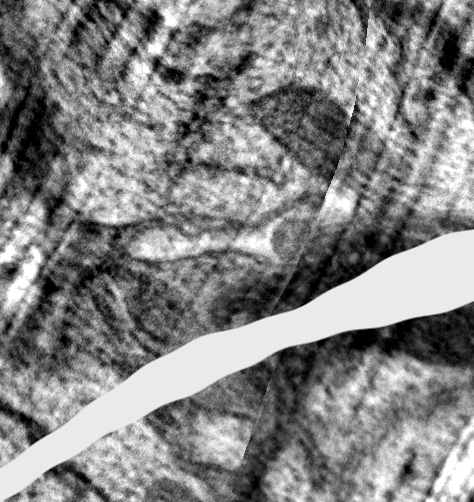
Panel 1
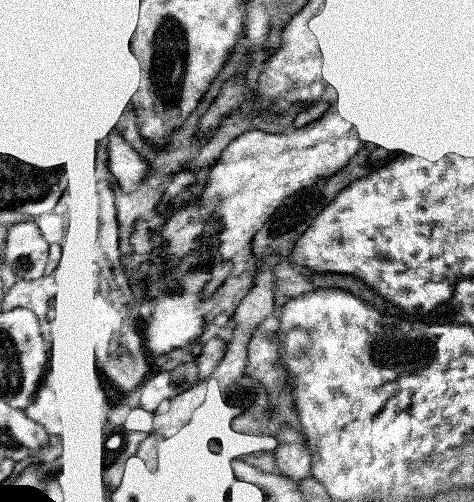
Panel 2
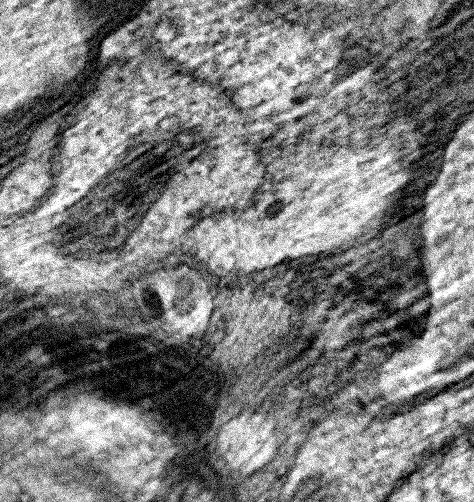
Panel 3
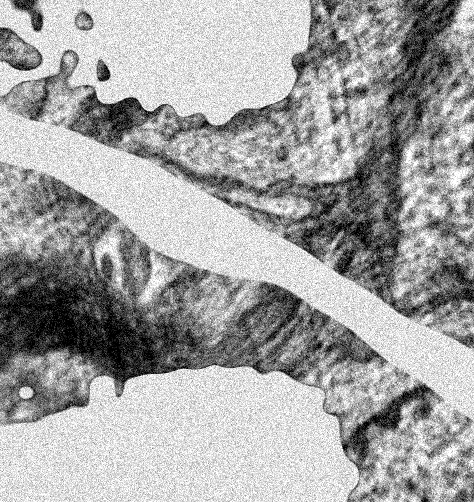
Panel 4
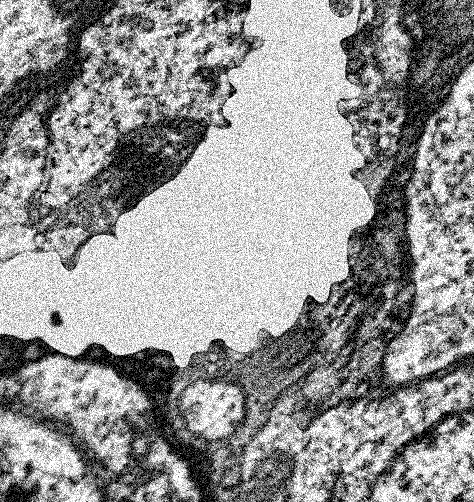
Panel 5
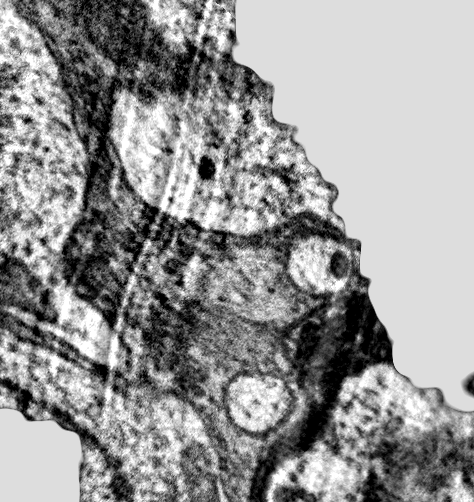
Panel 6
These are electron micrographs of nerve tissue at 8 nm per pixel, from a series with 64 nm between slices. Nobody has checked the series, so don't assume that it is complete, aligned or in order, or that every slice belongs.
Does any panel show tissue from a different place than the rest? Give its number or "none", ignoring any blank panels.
2

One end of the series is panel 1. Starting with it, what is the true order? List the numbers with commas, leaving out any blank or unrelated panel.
1, 4, 5, 3, 6

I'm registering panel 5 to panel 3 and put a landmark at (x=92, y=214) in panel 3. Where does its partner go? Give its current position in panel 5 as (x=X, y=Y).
(x=86, y=213)

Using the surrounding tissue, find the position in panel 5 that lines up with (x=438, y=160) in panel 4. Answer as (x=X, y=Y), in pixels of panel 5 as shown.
(x=452, y=224)

